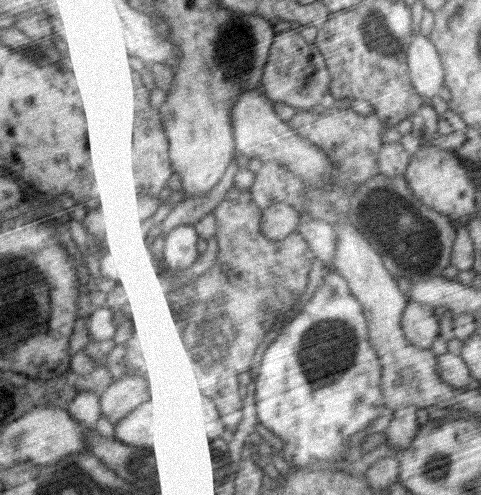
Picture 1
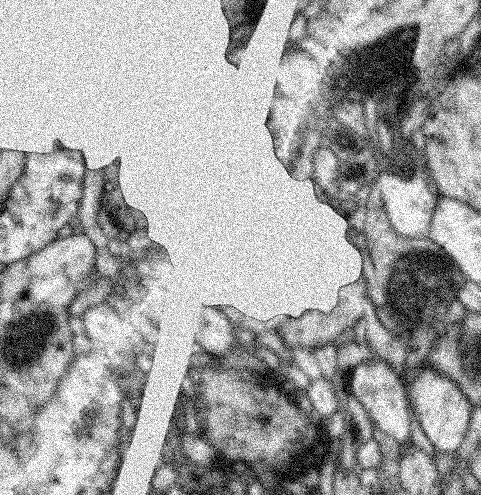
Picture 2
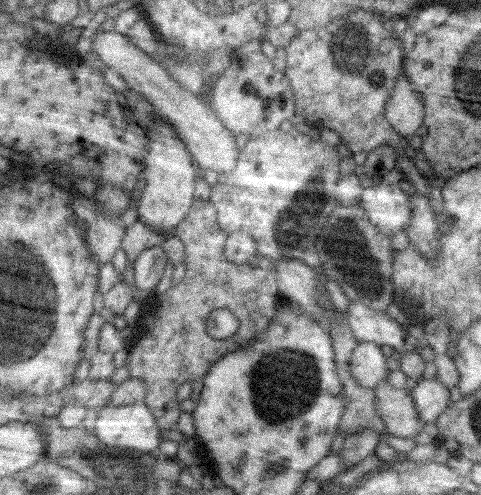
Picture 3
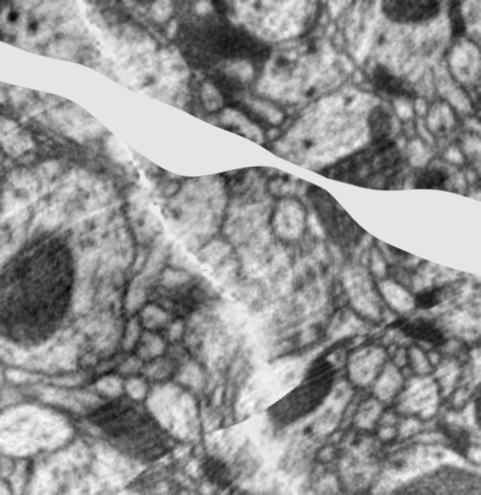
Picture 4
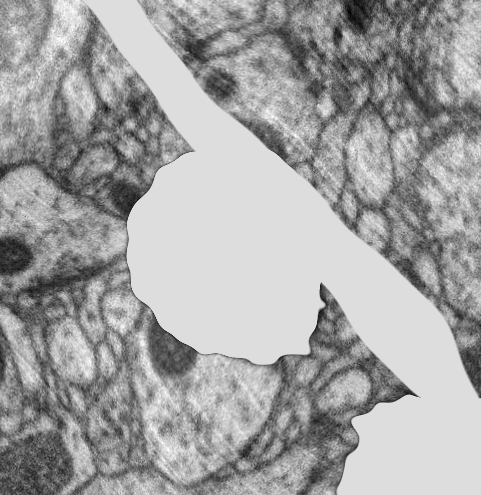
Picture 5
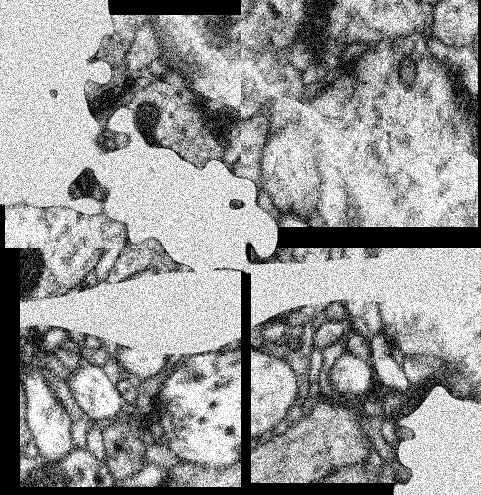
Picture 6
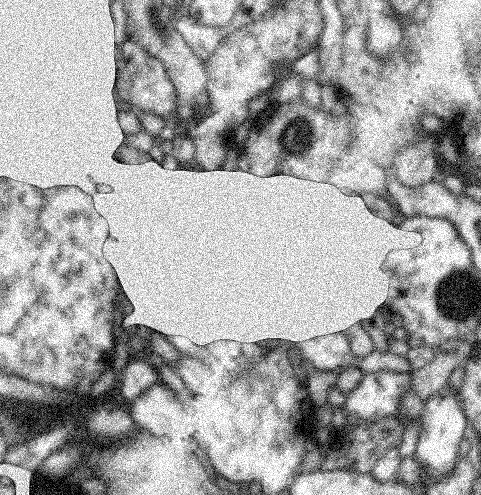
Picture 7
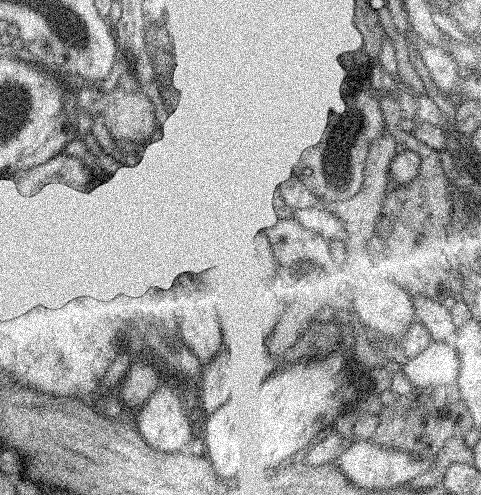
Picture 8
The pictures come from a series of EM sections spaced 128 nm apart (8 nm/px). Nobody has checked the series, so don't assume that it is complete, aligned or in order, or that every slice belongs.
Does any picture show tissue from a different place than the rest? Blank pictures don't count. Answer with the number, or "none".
2

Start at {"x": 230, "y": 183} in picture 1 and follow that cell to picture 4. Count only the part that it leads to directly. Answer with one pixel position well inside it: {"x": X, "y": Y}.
{"x": 144, "y": 281}

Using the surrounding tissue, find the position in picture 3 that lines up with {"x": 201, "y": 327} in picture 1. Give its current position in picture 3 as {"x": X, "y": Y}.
{"x": 157, "y": 337}

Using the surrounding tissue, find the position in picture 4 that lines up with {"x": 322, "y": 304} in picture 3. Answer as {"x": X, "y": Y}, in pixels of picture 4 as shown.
{"x": 371, "y": 294}

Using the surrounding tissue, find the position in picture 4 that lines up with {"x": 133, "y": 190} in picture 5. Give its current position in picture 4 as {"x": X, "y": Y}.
{"x": 436, "y": 170}

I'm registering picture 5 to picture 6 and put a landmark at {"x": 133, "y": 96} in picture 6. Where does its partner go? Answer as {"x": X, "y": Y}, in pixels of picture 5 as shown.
{"x": 201, "y": 56}

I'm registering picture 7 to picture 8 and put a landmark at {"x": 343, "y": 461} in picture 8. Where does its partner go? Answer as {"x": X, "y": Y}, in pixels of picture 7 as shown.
{"x": 284, "y": 493}

